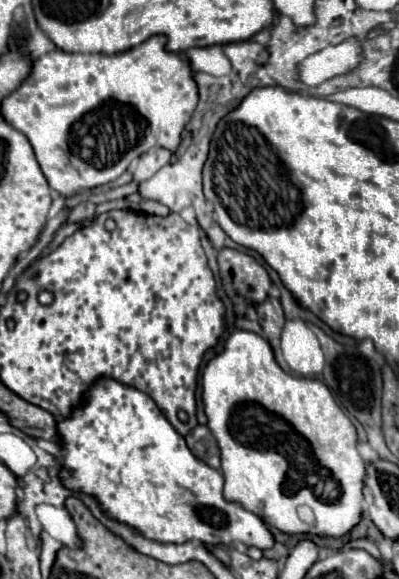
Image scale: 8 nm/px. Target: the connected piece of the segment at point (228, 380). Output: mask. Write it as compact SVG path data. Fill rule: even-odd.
M233 330L223 342L223 350L207 362L201 388L207 426L221 450L227 500L243 504L245 510L287 534L343 536L359 522L363 512L361 488L365 480L365 462L357 452L357 432L321 380L289 376L277 364L273 348L263 336L249 330ZM299 506L309 506L313 510L313 524L299 518Z

